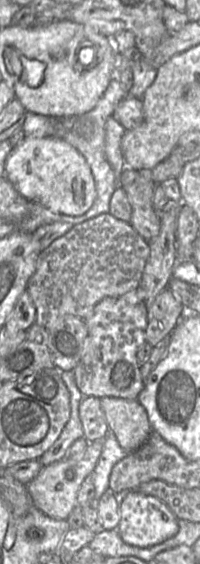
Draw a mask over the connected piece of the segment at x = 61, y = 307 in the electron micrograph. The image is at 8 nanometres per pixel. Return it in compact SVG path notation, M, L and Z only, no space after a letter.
M109 213L100 214L74 225L66 234L54 240L40 253L35 271L27 283L26 290L36 308L35 324L46 328L51 321L56 321L67 314L85 320L105 297L121 296L137 288L149 253L149 243L136 232L131 224L116 219Z

